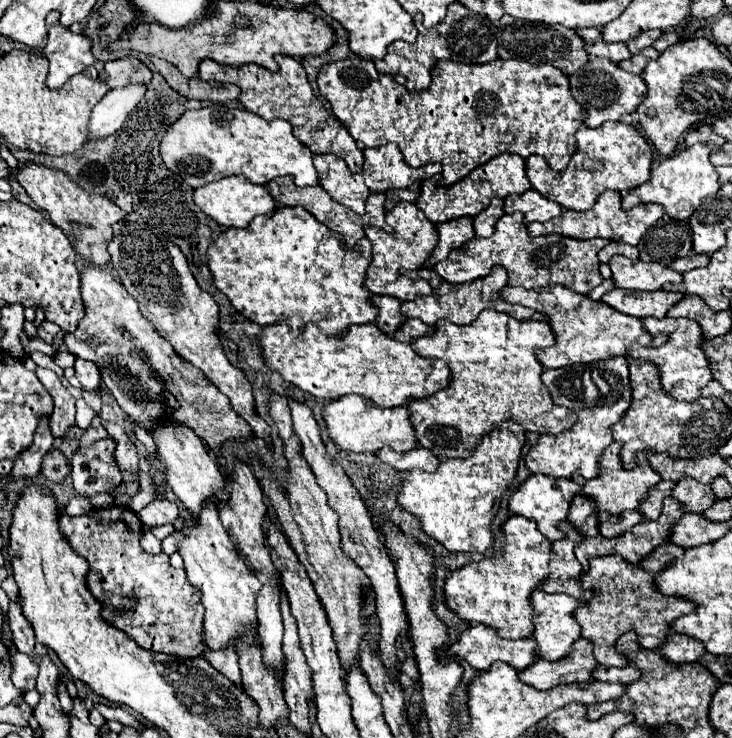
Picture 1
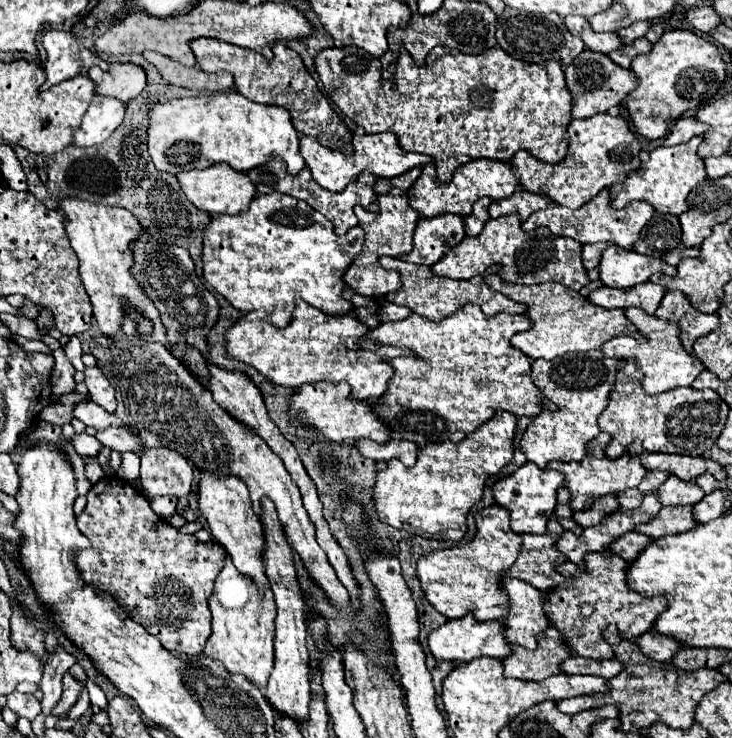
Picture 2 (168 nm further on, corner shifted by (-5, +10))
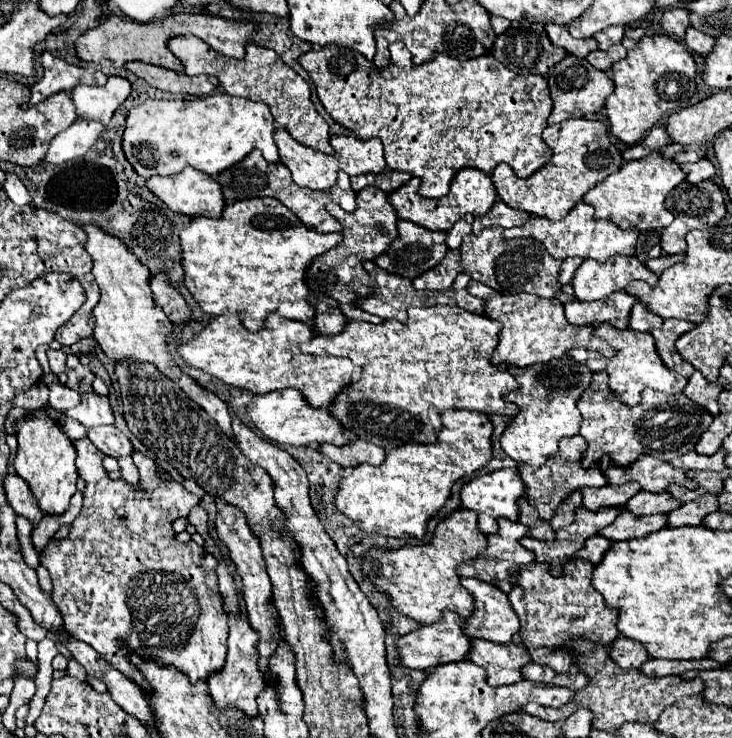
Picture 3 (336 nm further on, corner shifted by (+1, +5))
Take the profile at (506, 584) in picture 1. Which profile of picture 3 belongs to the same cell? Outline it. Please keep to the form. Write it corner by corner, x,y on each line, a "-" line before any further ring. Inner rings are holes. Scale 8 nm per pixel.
459,509
437,525
435,537
427,545
409,545
393,551
369,551
363,559
363,573
369,575
377,589
391,595
393,607
423,625
441,621
445,609
467,619
475,611
475,597
461,585
459,567
481,557
485,549
487,535
477,527
477,513
471,509

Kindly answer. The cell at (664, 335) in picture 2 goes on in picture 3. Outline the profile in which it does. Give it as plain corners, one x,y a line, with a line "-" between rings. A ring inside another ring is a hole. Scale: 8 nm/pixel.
601,323
595,329
595,335
605,339
611,347
617,349
617,355
611,359
605,359
599,351
587,351
585,347
569,351
569,357
575,357
575,361
581,361
583,365
589,365
591,371
601,371
605,369
609,375
609,385
611,389
619,395
619,399
623,399
623,403
627,405
635,405
641,401
641,393
649,387
655,391
663,391
663,393
681,393
683,387
687,385
687,379
681,377
679,373
671,371
657,353
657,345
651,333
641,333
641,331
631,331
631,329
615,329
609,323

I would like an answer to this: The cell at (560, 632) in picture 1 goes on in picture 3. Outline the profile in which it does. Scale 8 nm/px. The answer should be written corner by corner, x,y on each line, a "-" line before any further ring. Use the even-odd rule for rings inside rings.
463,577
463,587
477,599
475,613
467,619
467,635
499,645
511,643
513,635
519,633
519,617
511,607
507,593
491,583
469,577

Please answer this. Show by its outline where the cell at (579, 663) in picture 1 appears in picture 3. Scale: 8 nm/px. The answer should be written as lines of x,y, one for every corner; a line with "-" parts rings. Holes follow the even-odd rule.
515,635
509,645
473,639
471,655
467,659
487,671
487,683
491,687
519,683
523,679
521,669
533,661
525,643
521,641
521,635

